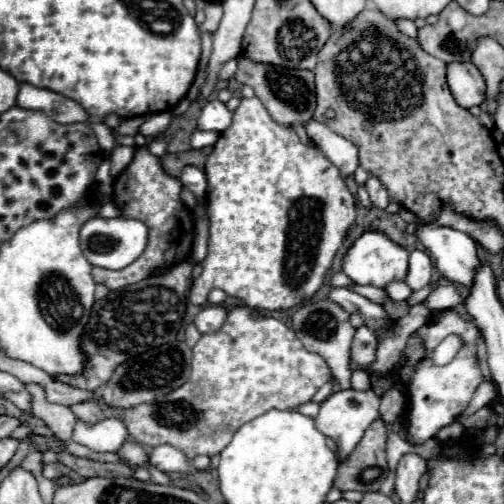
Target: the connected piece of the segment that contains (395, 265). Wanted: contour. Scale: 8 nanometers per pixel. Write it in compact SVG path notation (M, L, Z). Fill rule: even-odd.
M365 230L345 252L343 256L343 268L341 272L347 274L355 284L371 284L377 288L383 288L391 280L403 280L407 274L407 260L409 252L393 242L385 232L379 230Z

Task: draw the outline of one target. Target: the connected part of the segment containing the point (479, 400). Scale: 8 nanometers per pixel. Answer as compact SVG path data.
M485 380L485 382L477 388L477 392L475 392L475 396L473 396L471 404L469 404L469 408L465 410L465 416L469 416L469 414L477 412L477 410L479 410L479 408L483 408L483 406L489 406L495 398L497 398L495 384L491 384L489 380Z

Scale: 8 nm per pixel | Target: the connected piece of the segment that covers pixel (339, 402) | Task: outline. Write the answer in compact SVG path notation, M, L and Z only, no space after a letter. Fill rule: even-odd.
M339 390L333 392L323 404L321 410L315 418L317 428L329 436L331 440L335 440L335 444L339 444L339 452L343 452L343 456L349 456L355 448L355 444L361 440L363 432L371 426L371 422L375 418L379 418L379 396L373 390L367 392L357 392L357 390Z

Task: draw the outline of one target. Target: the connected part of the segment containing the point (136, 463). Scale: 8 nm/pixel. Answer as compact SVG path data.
M127 440L119 450L117 450L117 454L123 458L123 462L127 464L127 466L131 466L131 468L141 468L141 466L145 466L147 462L149 462L149 450L141 444L137 444L137 442L131 442L131 440Z

